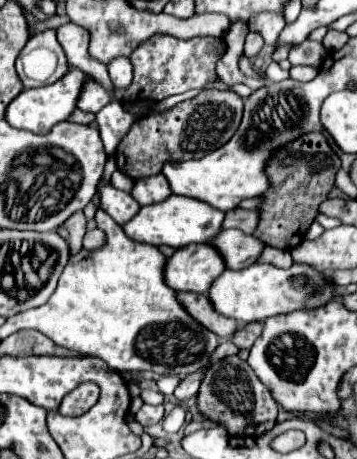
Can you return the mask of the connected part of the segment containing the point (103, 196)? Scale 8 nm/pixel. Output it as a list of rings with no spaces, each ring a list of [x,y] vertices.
[[[100,179],[98,183],[98,195],[100,195],[100,209],[106,211],[116,223],[132,219],[132,215],[136,215],[136,211],[140,209],[140,205],[134,203],[130,193],[112,187],[112,183],[106,183],[104,179]]]

